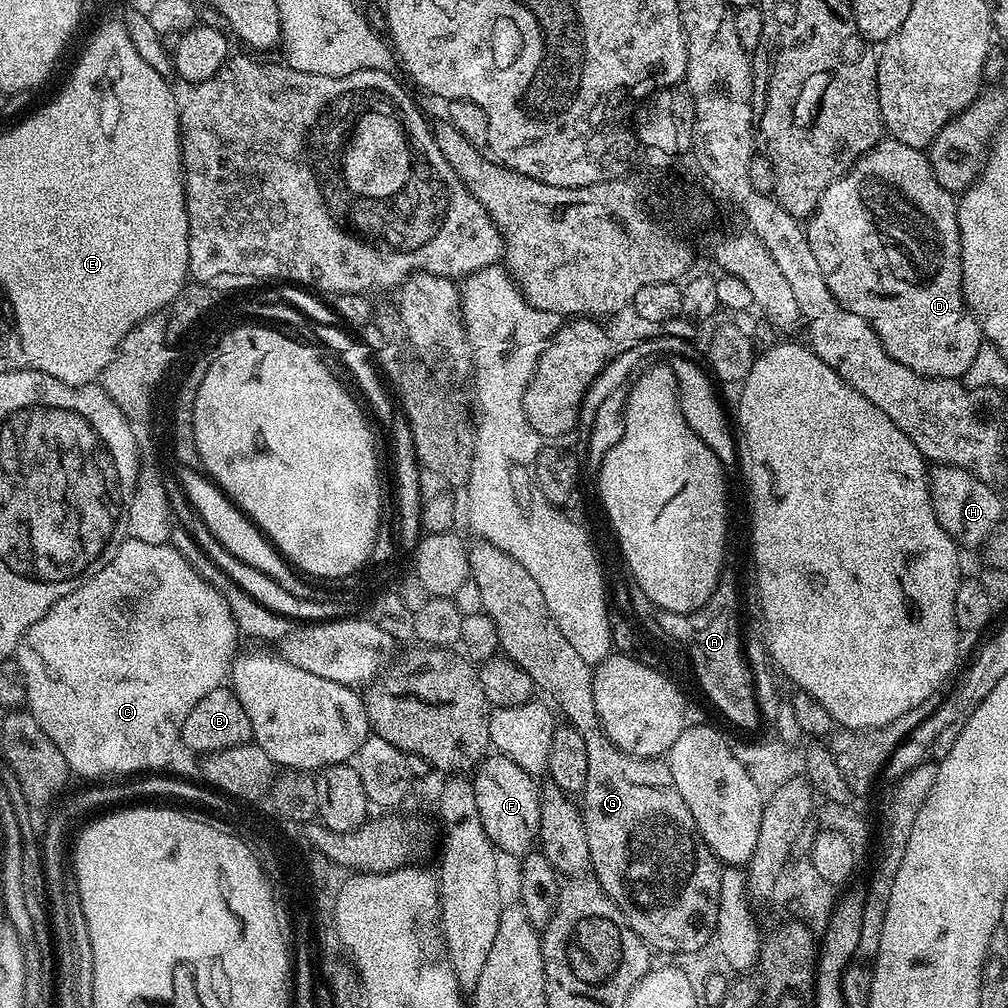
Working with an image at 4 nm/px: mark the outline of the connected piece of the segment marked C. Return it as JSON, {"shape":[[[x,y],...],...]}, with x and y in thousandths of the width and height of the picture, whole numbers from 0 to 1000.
{"shape":[[[124,534],[121,542],[113,550],[113,554],[93,573],[83,576],[76,587],[70,587],[62,592],[34,621],[24,627],[19,641],[16,643],[14,653],[20,658],[20,664],[26,677],[28,693],[27,705],[37,714],[38,720],[45,726],[45,730],[54,736],[62,746],[62,751],[67,757],[68,763],[79,770],[107,770],[116,766],[116,771],[123,772],[126,766],[139,766],[135,768],[155,768],[158,762],[163,762],[171,754],[171,745],[179,738],[179,725],[181,716],[185,716],[185,708],[192,704],[192,699],[208,685],[219,682],[227,674],[231,655],[236,650],[236,628],[234,618],[228,609],[228,601],[190,564],[188,558],[181,554],[179,547],[171,543],[170,539],[150,541],[144,538]]]}

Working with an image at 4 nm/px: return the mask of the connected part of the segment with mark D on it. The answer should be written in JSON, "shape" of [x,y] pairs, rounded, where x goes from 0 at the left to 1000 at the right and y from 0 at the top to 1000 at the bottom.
{"shape":[[[877,137],[869,146],[857,152],[836,175],[829,177],[829,180],[815,192],[810,209],[800,218],[804,248],[808,248],[808,256],[812,256],[812,264],[815,264],[819,284],[823,284],[829,299],[839,308],[851,312],[851,315],[858,317],[869,328],[869,334],[881,348],[883,355],[895,359],[895,363],[903,363],[903,367],[907,367],[912,373],[929,373],[933,377],[952,377],[956,374],[958,367],[962,367],[962,359],[966,359],[966,351],[970,351],[974,340],[972,318],[960,309],[960,303],[956,300],[948,203],[945,191],[938,189],[933,184],[925,168],[925,162],[914,148],[904,147],[884,137]]]}

